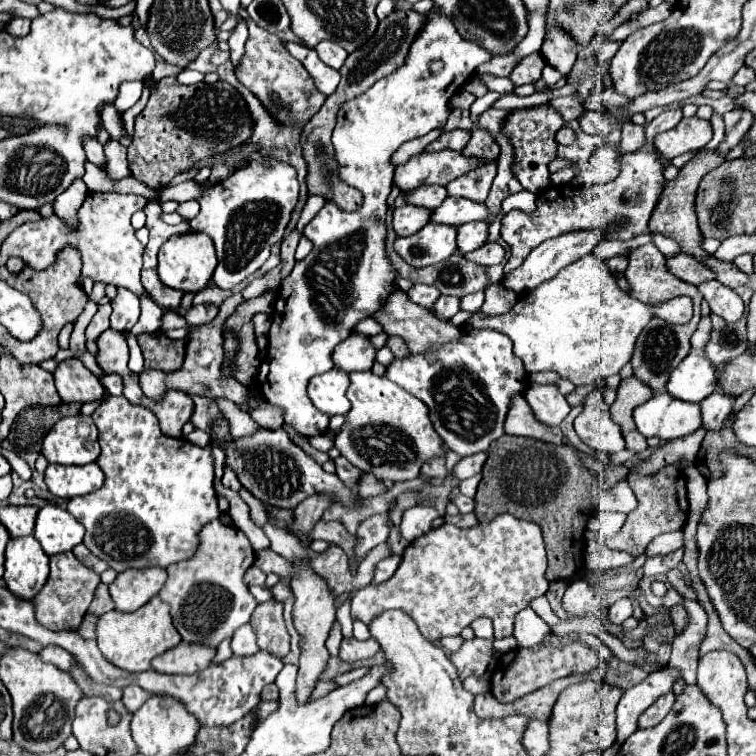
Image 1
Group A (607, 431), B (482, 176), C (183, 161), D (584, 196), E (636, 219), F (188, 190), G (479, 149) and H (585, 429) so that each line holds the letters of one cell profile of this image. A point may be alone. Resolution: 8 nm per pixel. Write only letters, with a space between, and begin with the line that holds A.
A H
B
C
D E
F
G

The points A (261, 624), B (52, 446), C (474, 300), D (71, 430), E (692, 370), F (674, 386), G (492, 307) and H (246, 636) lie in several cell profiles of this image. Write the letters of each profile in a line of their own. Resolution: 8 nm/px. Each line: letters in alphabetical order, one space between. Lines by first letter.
A
B D
C
E F
G
H

